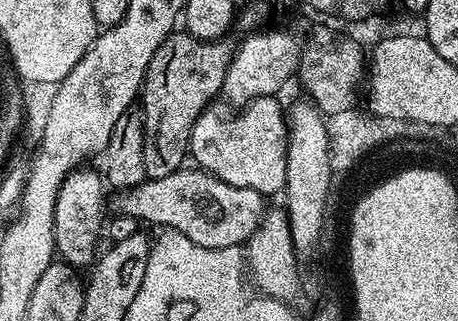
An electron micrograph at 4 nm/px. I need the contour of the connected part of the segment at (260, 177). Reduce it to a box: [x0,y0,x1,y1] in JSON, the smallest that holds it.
[187,95,289,197]

